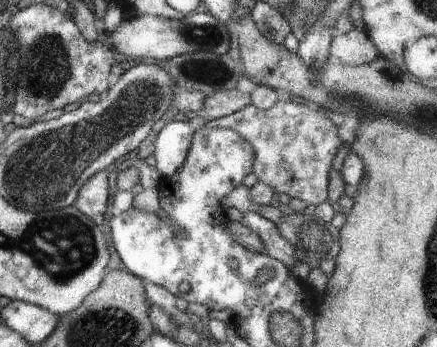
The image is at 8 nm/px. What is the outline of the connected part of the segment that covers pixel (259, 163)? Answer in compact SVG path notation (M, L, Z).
M282 96L269 109L262 110L249 104L227 116L209 121L207 125L237 131L253 147L253 172L258 181L269 183L273 191L303 199L308 205L317 206L328 199L329 173L335 153L344 141L339 139L338 127L325 112Z

